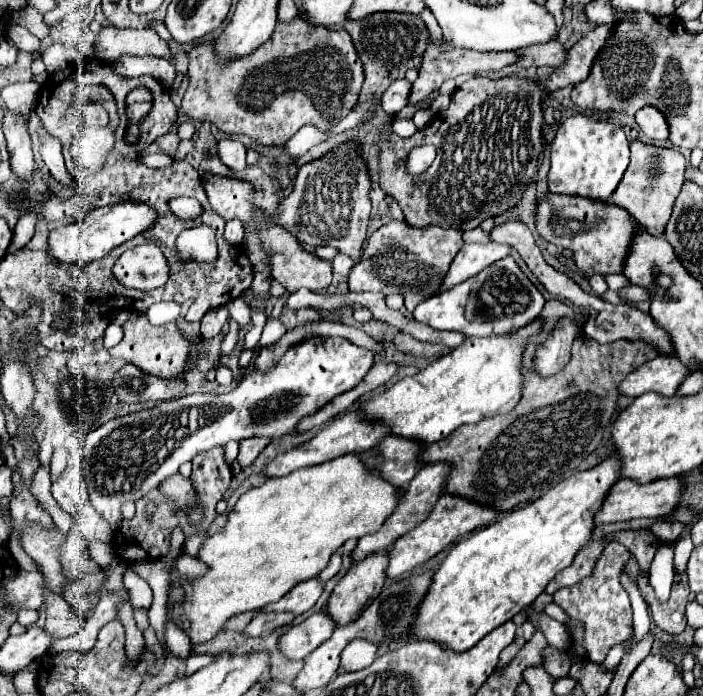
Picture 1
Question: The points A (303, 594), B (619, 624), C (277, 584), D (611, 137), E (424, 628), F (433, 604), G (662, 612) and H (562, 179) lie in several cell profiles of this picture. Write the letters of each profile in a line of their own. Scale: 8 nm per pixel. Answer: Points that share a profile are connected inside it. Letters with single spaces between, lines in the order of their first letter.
A
B
C
D H
E F
G

